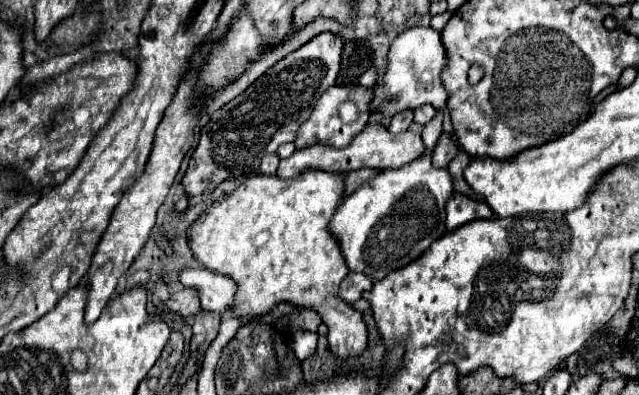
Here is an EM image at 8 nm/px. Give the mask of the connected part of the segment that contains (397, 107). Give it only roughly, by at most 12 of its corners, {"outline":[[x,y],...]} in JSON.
{"outline":[[433,27],[391,43],[369,113],[443,111],[445,49]]}

